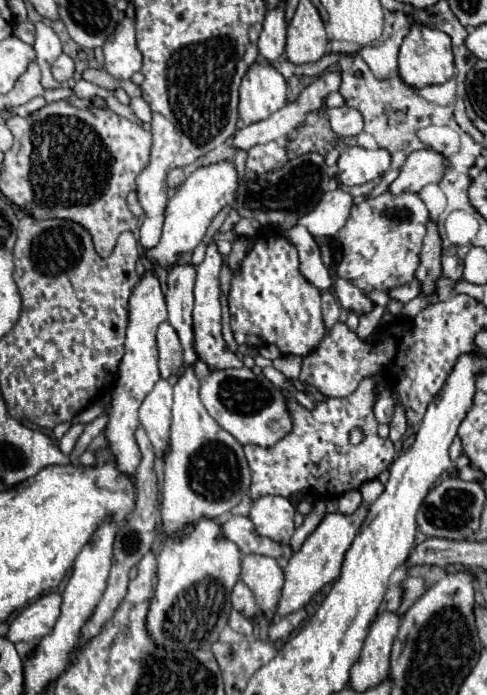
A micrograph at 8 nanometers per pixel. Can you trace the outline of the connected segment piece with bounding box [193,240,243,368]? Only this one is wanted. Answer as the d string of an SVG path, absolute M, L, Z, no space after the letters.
M215 240L207 244L205 260L197 266L197 280L195 280L195 308L193 308L193 332L195 332L195 352L201 360L209 364L209 368L231 368L241 366L243 362L227 348L221 336L221 288L219 288L219 270L223 266L223 256L217 250Z

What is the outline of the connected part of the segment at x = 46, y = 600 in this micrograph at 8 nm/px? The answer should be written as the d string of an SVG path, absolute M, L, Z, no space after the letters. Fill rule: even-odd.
M45 594L31 602L9 626L7 638L15 642L37 642L39 638L47 636L57 618L59 618L61 596L59 594Z

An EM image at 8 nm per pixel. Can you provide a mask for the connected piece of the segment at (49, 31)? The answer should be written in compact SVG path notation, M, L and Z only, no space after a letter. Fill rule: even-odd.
M43 22L35 24L35 52L37 52L37 64L41 68L41 84L43 88L57 88L57 80L53 80L51 74L51 62L57 60L57 56L61 56L61 42L57 38L57 34L53 32L53 28L49 28Z

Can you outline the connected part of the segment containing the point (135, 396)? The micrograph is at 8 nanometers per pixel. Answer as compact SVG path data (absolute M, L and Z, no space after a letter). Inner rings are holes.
M145 272L137 288L133 290L133 296L129 300L129 326L127 326L127 340L125 340L125 356L119 364L119 376L113 390L113 400L109 404L109 422L105 428L105 436L111 444L111 454L117 464L117 468L129 476L135 476L135 468L141 462L141 452L135 442L135 428L139 426L137 410L143 402L143 398L153 390L155 382L161 378L157 368L157 344L155 344L155 332L161 322L167 320L167 306L165 296L159 286L159 280L155 274Z

